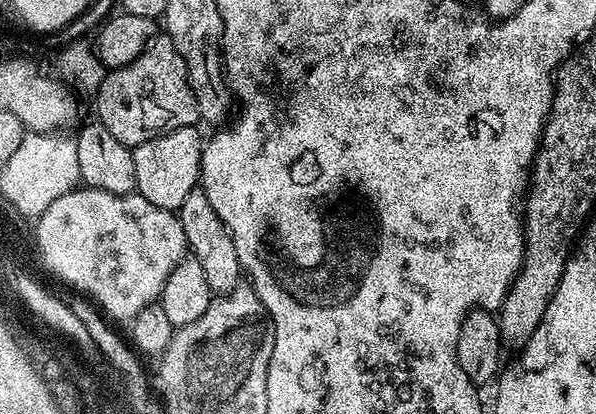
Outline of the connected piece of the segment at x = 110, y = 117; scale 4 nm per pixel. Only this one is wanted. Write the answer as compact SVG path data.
M156 34L151 41L145 46L145 50L133 62L129 62L129 66L121 66L120 68L112 68L104 75L101 86L93 93L93 100L95 100L95 112L98 123L105 126L105 130L109 130L109 134L113 134L113 138L117 138L117 142L121 142L134 150L141 142L149 142L149 138L157 138L166 132L172 132L178 128L190 128L200 123L199 111L197 110L197 98L193 98L193 90L189 86L189 78L185 70L185 62L181 58L181 54L177 54L177 46L173 46L173 42L166 34Z

